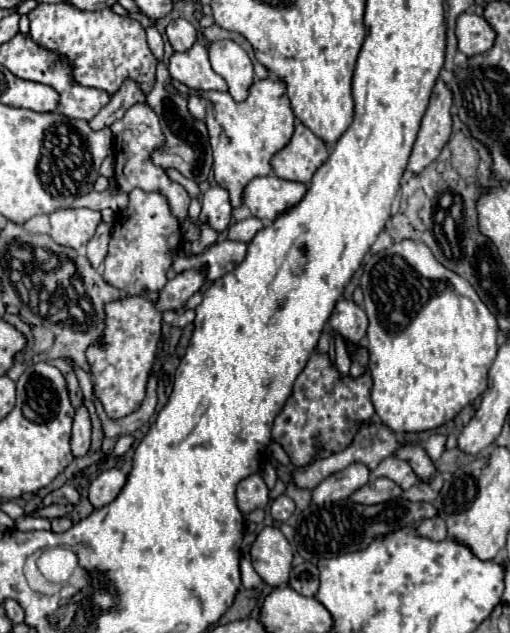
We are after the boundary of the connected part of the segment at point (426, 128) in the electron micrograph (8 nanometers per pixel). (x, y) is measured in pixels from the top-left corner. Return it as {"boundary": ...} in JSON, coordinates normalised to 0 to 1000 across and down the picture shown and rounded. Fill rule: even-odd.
{"boundary":[[[861,123],[845,148],[841,171],[829,183],[798,269],[822,275],[861,246],[884,212],[884,167],[888,167],[888,148],[880,136]]]}

